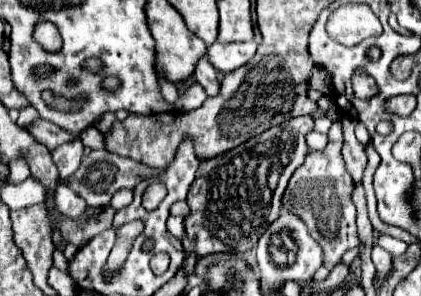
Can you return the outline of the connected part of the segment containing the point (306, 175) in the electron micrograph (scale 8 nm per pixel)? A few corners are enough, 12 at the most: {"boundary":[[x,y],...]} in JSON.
{"boundary":[[341,124],[307,154],[281,202],[333,270],[359,244]]}

